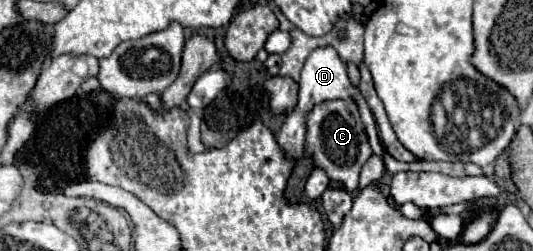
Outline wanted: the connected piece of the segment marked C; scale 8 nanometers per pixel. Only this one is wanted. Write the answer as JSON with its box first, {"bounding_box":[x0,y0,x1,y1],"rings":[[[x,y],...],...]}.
{"bounding_box":[306,100,372,192],"rings":[[[328,100],[316,104],[306,116],[306,154],[312,158],[312,164],[322,168],[334,184],[348,192],[356,192],[360,170],[372,156],[358,106],[348,100]]]}

